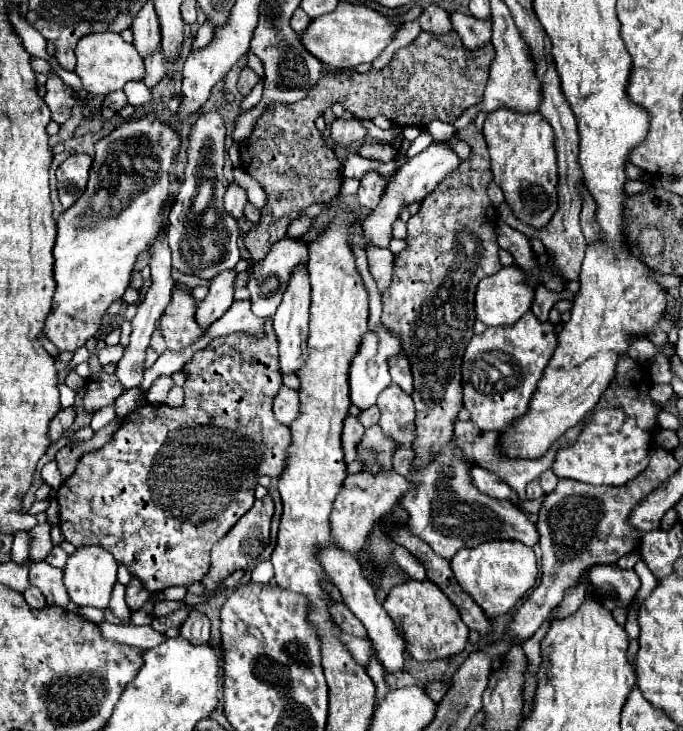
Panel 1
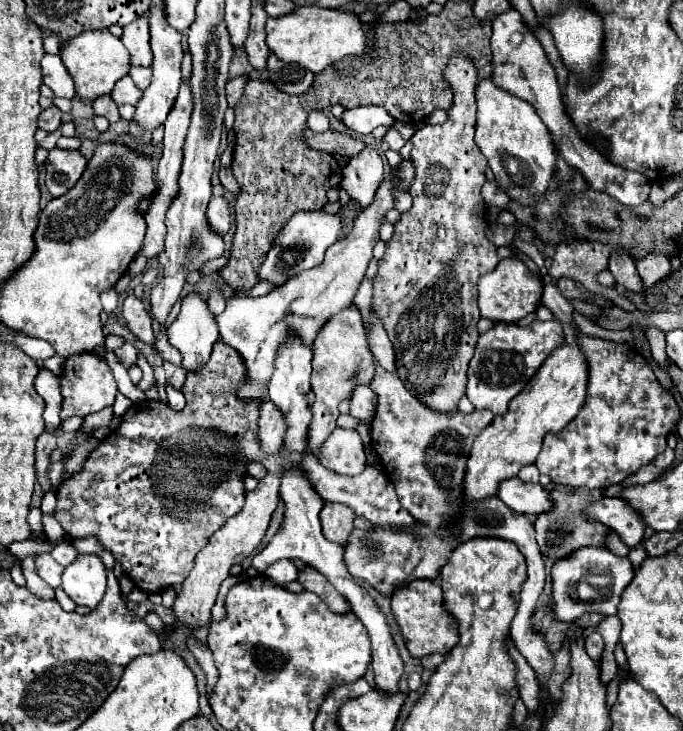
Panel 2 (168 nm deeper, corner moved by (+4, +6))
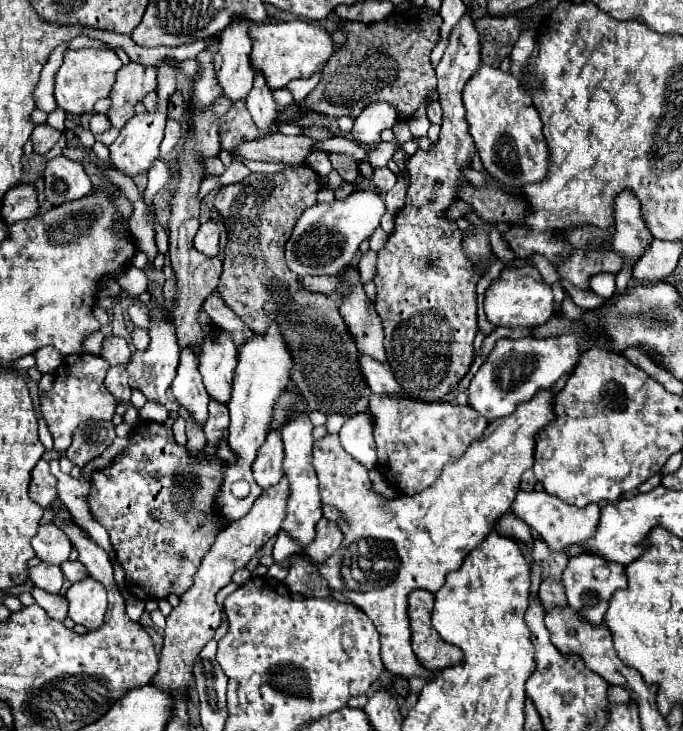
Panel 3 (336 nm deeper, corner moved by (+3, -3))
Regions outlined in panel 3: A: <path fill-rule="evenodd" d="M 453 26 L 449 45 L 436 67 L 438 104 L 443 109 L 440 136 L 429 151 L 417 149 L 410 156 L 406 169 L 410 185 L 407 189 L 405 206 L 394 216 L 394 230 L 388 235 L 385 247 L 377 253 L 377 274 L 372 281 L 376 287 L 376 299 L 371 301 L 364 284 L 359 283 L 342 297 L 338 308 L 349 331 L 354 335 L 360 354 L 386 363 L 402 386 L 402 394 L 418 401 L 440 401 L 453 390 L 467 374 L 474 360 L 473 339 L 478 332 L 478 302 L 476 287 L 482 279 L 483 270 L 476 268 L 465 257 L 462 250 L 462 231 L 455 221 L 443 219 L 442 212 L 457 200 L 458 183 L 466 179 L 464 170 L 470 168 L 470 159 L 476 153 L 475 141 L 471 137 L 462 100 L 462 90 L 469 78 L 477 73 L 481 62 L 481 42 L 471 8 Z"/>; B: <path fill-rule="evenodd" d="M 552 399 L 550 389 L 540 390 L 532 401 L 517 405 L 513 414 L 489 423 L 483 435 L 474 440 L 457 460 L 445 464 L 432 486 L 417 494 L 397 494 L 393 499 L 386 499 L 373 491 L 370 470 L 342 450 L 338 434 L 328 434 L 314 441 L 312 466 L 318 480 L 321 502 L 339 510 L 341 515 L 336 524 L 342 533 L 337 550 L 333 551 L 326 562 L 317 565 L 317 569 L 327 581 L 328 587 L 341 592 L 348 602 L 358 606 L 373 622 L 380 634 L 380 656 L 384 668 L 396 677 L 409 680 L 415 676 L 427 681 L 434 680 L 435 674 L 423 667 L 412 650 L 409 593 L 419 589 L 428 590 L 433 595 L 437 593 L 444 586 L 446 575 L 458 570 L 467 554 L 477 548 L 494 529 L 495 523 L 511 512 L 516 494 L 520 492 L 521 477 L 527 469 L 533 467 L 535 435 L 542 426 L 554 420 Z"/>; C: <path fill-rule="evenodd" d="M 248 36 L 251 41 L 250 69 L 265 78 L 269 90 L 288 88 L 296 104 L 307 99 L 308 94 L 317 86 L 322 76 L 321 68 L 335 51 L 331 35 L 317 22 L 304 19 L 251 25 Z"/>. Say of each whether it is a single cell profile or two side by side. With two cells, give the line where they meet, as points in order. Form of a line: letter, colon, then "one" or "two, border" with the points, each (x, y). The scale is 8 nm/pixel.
A: two, border (374, 301), (373, 307), (381, 323), (386, 362)
B: one
C: two, border (320, 69), (318, 68), (305, 78), (293, 79), (286, 87)

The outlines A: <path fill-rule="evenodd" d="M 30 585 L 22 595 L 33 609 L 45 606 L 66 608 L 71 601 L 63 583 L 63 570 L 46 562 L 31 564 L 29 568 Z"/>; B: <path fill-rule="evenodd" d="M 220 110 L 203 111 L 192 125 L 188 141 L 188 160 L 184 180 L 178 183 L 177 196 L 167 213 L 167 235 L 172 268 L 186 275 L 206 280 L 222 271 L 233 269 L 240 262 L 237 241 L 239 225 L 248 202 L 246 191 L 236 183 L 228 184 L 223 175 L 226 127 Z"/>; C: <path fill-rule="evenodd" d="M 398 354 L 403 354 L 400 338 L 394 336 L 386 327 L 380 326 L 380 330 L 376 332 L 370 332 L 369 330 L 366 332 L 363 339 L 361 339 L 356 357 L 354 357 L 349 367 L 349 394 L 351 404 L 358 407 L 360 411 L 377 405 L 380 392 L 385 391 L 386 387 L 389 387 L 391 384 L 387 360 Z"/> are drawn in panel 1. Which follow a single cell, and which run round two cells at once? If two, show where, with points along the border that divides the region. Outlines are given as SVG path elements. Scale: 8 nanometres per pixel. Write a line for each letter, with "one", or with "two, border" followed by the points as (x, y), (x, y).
A: two, border (30, 584), (33, 584), (43, 595), (47, 605)
B: two, border (229, 184), (223, 195), (223, 208), (228, 214), (240, 221)
C: one

